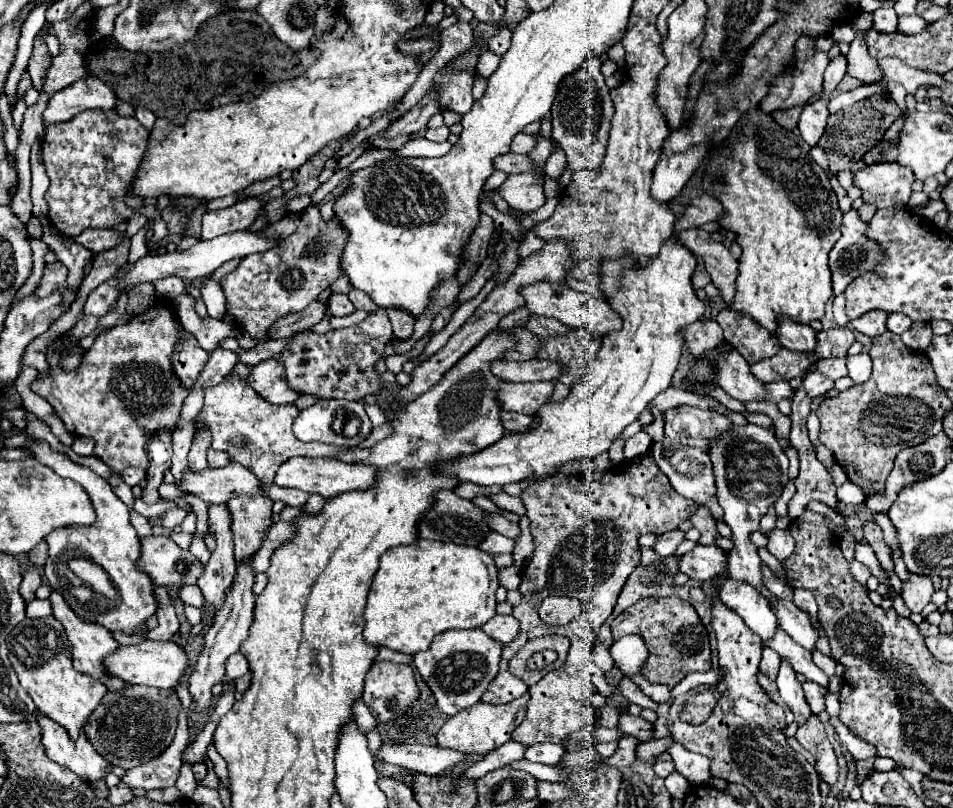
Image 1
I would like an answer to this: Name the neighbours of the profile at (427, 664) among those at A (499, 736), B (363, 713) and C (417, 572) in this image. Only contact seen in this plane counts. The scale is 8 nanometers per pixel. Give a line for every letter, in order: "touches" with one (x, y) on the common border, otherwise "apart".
A: touches (464, 709)
B: apart
C: touches (445, 631)

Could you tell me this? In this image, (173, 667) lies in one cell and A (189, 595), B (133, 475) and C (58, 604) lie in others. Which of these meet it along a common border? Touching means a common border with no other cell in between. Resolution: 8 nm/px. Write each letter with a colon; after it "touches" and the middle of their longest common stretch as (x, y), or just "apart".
A: apart
B: apart
C: touches (107, 672)

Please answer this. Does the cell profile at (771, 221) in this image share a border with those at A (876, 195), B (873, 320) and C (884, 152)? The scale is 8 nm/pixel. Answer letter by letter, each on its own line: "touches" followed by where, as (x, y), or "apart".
A: apart
B: apart
C: apart

